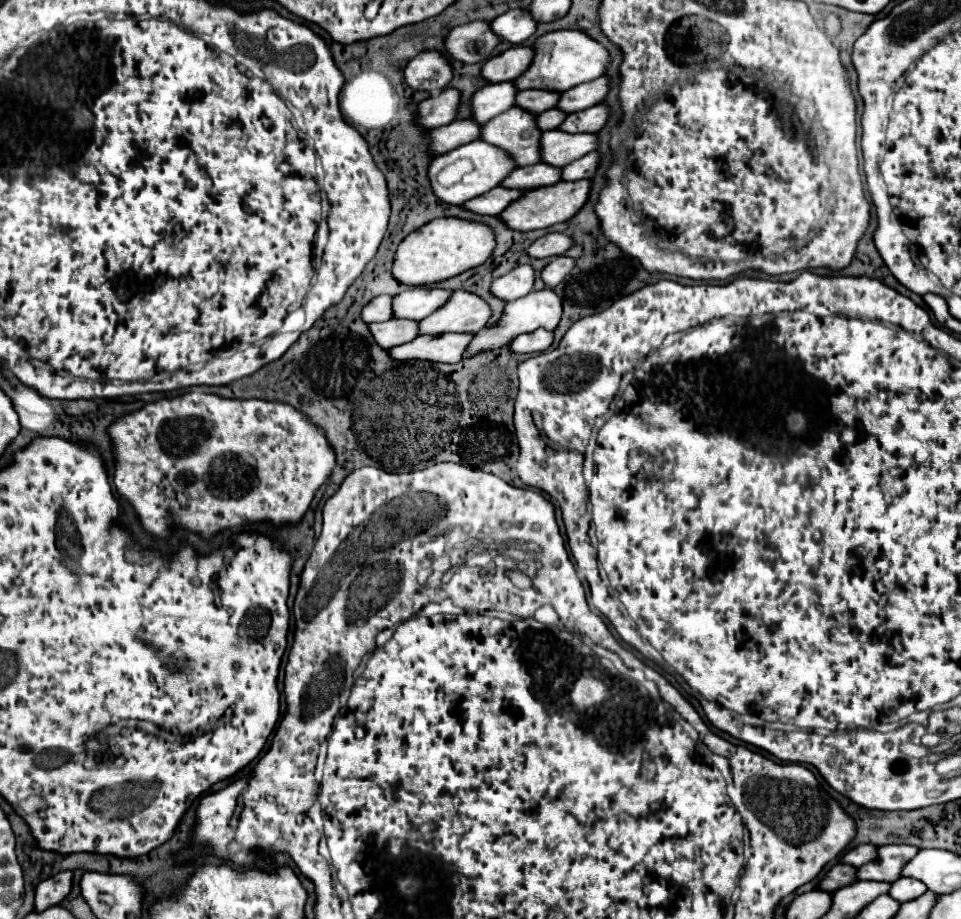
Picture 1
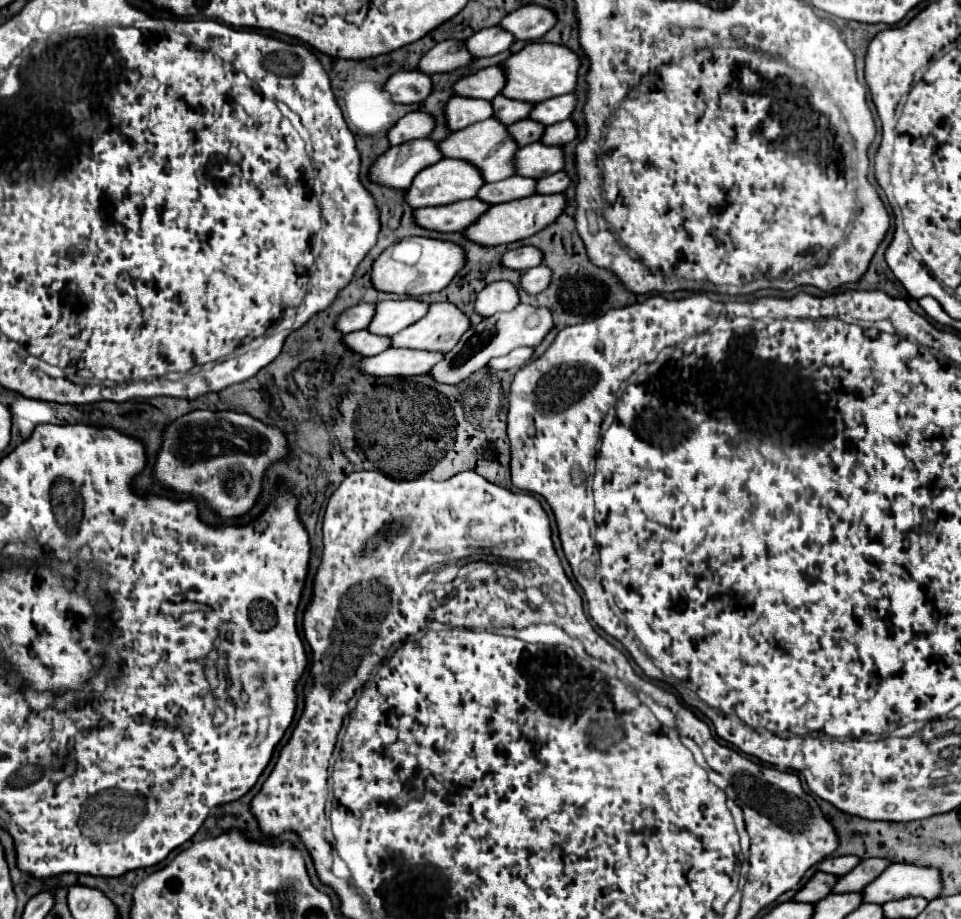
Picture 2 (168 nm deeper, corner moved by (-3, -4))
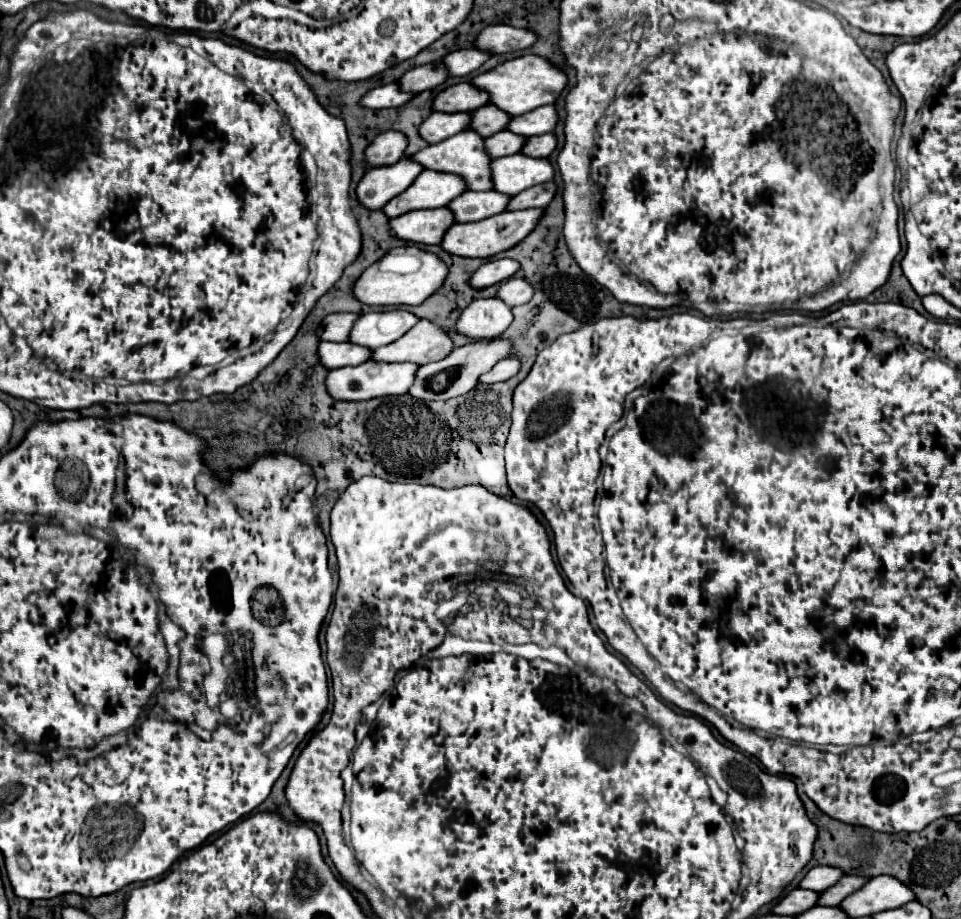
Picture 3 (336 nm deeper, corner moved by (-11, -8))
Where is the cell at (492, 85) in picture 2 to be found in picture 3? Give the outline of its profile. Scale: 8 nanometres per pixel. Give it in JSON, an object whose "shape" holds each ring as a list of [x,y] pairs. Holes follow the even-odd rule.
{"shape":[[[455,84],[433,98],[433,112],[471,112],[485,106],[489,96],[471,84]]]}

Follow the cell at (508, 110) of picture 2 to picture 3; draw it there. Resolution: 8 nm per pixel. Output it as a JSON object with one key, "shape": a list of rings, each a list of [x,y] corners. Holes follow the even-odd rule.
{"shape":[[[487,104],[475,112],[471,112],[471,124],[469,124],[469,130],[473,132],[479,132],[479,136],[487,138],[499,130],[505,128],[505,124],[511,120],[509,114],[505,114],[503,110]]]}

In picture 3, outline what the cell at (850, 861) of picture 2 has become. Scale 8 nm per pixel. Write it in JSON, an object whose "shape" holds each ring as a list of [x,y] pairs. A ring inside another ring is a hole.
{"shape":[[[815,866],[811,868],[799,882],[801,888],[805,890],[813,890],[813,892],[823,892],[829,886],[833,886],[839,878],[843,876],[843,872],[839,868],[831,868],[831,866]]]}

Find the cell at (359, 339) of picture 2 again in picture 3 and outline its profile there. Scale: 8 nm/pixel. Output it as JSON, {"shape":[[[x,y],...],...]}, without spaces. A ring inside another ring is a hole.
{"shape":[[[319,342],[319,364],[327,366],[329,370],[343,368],[343,366],[357,366],[367,362],[371,356],[369,348],[357,348],[357,344],[343,342]]]}

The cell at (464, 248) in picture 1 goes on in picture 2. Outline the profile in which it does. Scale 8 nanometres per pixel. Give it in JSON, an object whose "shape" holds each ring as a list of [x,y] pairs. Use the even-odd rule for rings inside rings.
{"shape":[[[405,238],[393,246],[389,246],[373,266],[373,284],[381,292],[393,292],[399,296],[421,296],[429,292],[439,292],[455,278],[455,272],[463,268],[465,252],[459,244],[449,240],[435,238]]]}

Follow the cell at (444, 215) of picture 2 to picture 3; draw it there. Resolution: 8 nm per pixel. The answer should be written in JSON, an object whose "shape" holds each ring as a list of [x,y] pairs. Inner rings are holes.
{"shape":[[[447,208],[435,210],[415,210],[391,220],[391,232],[399,240],[417,244],[439,244],[443,234],[453,224],[453,214]]]}

